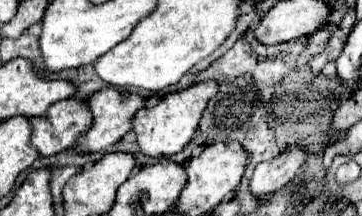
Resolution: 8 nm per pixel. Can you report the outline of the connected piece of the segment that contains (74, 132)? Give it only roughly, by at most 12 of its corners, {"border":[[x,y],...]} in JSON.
{"border":[[74,97],[30,119],[30,143],[40,155],[74,147],[92,113]]}

